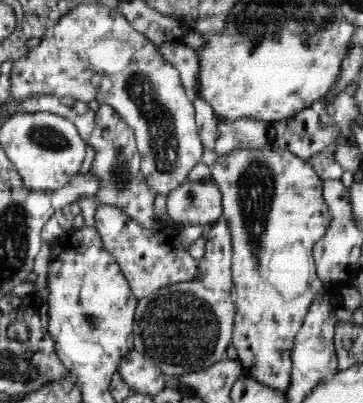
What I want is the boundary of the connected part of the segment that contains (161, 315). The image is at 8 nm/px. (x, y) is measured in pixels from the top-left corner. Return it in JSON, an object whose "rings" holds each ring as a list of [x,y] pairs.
{"rings":[[[224,217],[206,233],[200,277],[194,281],[163,286],[139,299],[133,325],[133,346],[165,375],[180,377],[196,373],[220,362],[231,344],[236,314],[231,271],[232,237]]]}

